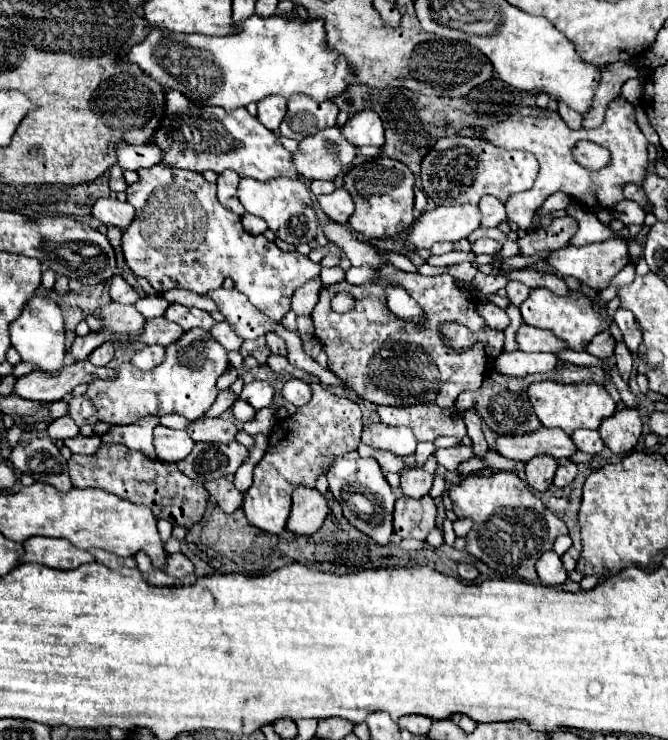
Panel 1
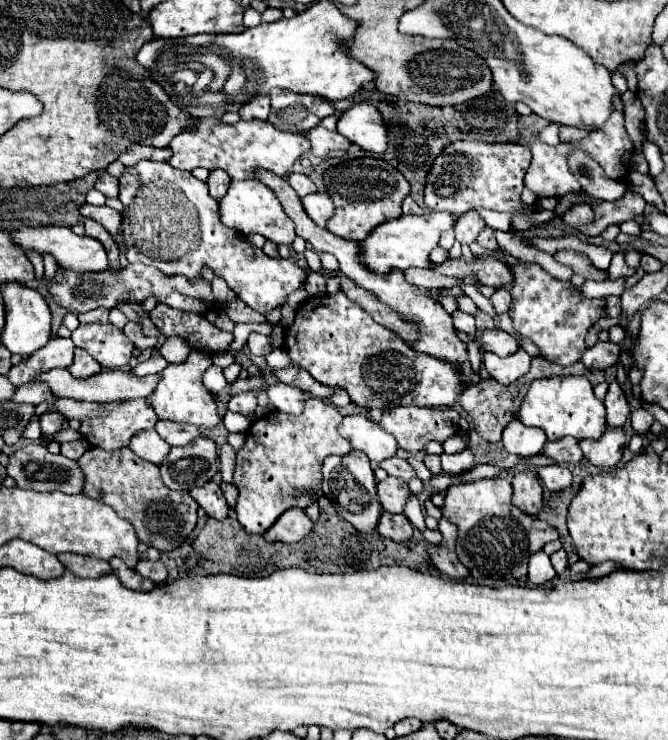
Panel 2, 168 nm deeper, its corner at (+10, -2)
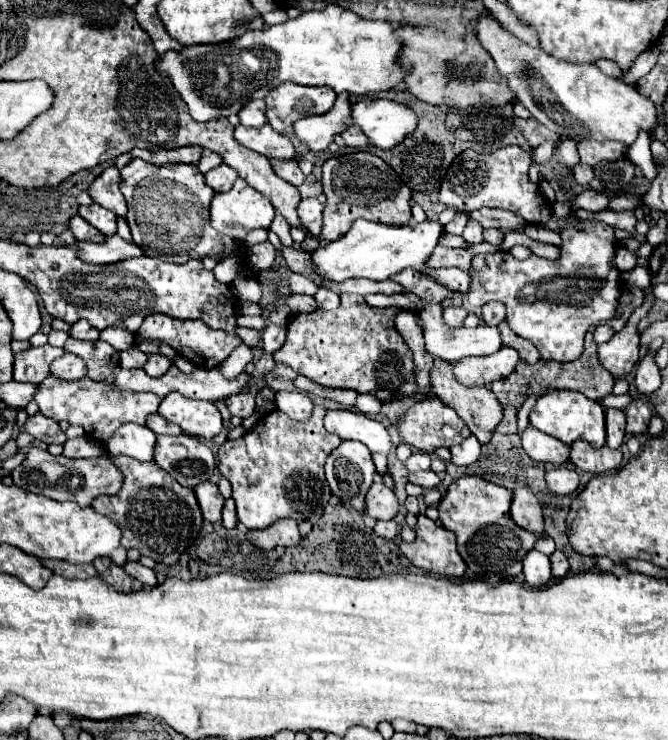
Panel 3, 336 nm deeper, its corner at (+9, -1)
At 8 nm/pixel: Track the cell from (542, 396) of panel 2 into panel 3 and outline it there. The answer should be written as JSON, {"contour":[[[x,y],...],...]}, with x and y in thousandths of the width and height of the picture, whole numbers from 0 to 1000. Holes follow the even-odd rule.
{"contour":[[[837,526],[837,528],[828,528],[828,531],[807,536],[801,553],[792,561],[792,569],[807,582],[813,582],[813,585],[849,599],[849,601],[855,601],[864,593],[876,593],[888,604],[906,601],[906,553],[894,542],[876,536],[867,528]]]}

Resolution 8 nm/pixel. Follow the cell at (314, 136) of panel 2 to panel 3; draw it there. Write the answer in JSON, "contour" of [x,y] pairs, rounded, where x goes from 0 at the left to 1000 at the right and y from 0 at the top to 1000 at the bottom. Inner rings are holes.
{"contour":[[[522,172],[516,180],[513,180],[513,188],[516,188],[516,193],[522,196],[522,199],[531,199],[531,201],[546,201],[549,196],[552,196],[552,191],[549,191],[549,185],[543,182],[543,177],[537,174],[537,172]],[[525,174],[528,174],[528,180],[525,180]]]}

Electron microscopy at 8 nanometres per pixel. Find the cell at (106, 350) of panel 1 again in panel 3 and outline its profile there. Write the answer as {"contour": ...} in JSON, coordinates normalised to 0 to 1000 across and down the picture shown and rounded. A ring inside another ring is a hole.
{"contour":[[[97,477],[94,482],[82,485],[82,491],[76,491],[76,507],[82,507],[85,512],[97,512],[97,515],[124,512],[127,509],[127,491],[115,480]]]}

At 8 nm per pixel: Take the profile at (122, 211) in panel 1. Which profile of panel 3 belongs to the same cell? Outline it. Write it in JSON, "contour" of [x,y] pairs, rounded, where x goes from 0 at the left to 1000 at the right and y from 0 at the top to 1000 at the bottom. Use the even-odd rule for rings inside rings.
{"contour":[[[136,274],[133,280],[121,277],[118,291],[130,301],[136,301],[142,309],[148,309],[154,318],[172,318],[175,315],[175,293],[145,274]]]}

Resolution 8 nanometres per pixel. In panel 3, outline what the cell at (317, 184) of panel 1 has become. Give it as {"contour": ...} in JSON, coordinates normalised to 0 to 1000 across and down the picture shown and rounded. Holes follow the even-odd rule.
{"contour":[[[430,215],[427,220],[409,220],[406,226],[409,226],[412,236],[418,236],[421,242],[427,242],[430,247],[436,247],[442,253],[448,253],[457,245],[457,236],[451,234],[445,215]]]}

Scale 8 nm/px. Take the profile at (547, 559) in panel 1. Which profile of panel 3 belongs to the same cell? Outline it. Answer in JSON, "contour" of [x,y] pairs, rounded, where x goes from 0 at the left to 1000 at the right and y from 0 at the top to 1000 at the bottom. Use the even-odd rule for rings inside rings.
{"contour":[[[795,742],[783,755],[783,777],[795,793],[816,793],[828,780],[822,753]]]}

